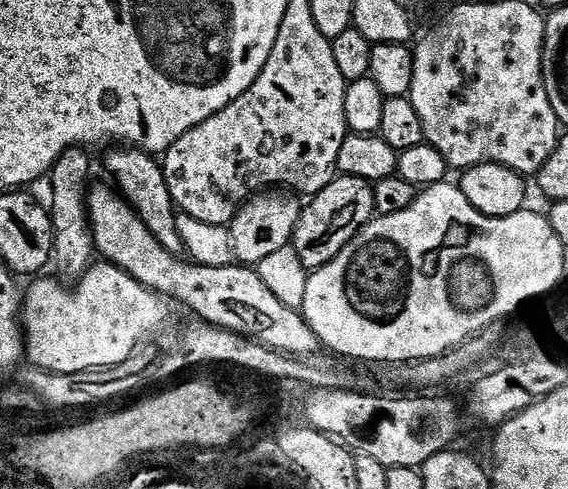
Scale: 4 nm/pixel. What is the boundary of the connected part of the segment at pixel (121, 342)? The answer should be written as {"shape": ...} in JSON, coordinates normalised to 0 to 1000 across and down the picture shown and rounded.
{"shape":[[[171,532],[158,542],[157,550],[134,571],[130,593],[120,593],[106,575],[92,577],[81,564],[67,566],[51,585],[51,601],[42,603],[40,609],[40,691],[48,701],[48,732],[53,742],[69,753],[86,753],[97,763],[139,763],[148,757],[173,757],[176,748],[194,748],[195,744],[217,744],[217,736],[224,736],[243,712],[257,697],[261,683],[269,683],[290,656],[298,650],[298,622],[299,611],[289,601],[278,601],[273,593],[262,593],[245,573],[238,573],[229,564],[222,552],[213,552],[195,536],[183,532]]]}

